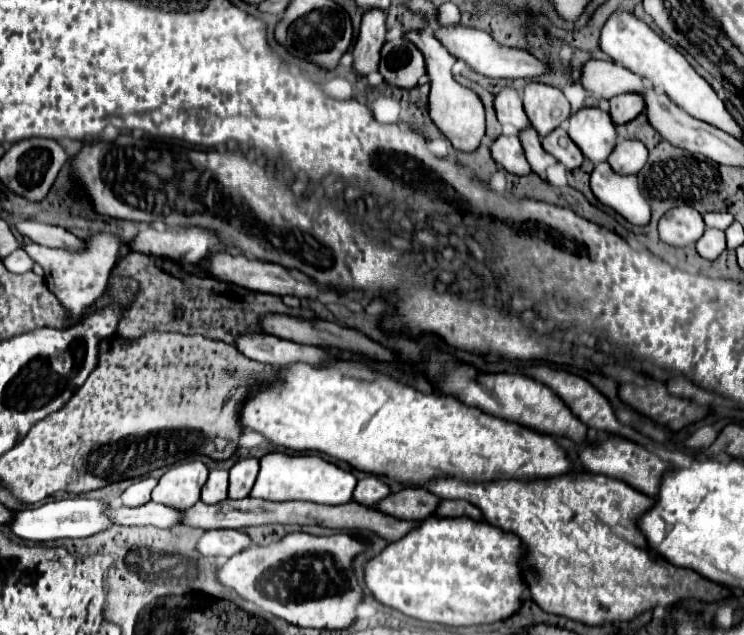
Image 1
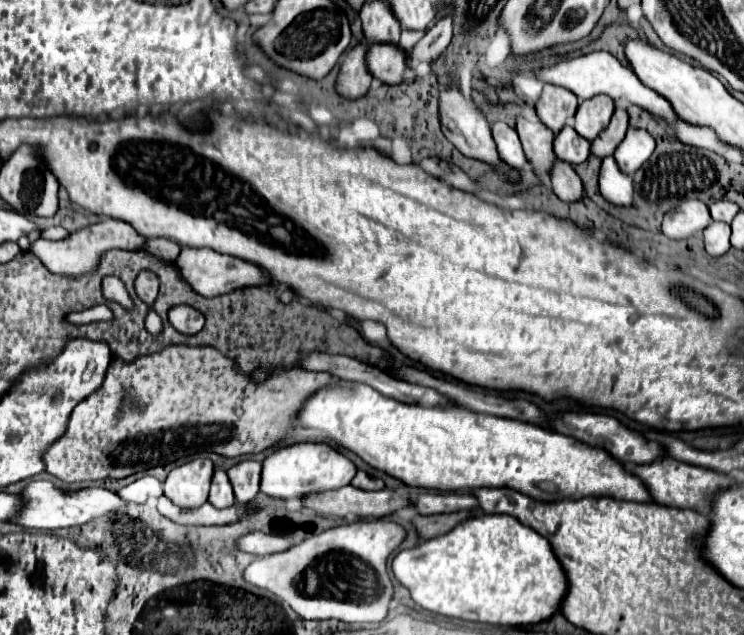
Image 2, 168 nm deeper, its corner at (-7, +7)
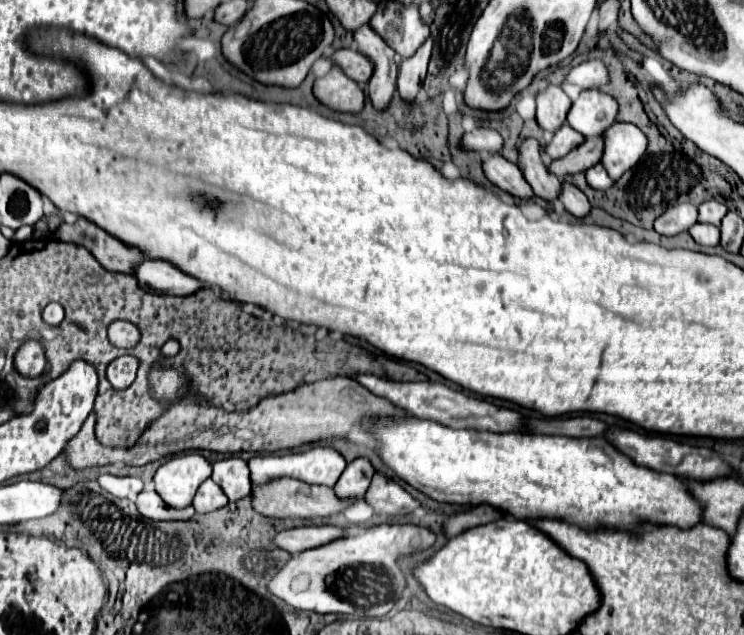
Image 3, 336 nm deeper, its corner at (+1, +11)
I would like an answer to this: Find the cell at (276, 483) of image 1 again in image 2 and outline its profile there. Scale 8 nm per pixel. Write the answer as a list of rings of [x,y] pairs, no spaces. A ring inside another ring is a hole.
[[[296,443],[290,447],[282,447],[268,455],[262,463],[262,479],[260,491],[276,497],[276,499],[302,499],[310,493],[334,491],[348,485],[356,475],[356,467],[342,453],[332,449],[326,443]]]

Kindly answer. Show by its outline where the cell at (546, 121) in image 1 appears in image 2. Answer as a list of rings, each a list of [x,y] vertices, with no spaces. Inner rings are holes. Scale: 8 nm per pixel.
[[[544,85],[544,91],[536,103],[536,113],[546,127],[558,133],[564,125],[572,121],[576,107],[578,101],[572,91],[556,85]]]

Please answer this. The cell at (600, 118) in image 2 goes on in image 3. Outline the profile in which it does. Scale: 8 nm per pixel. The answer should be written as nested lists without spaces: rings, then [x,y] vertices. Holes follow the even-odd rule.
[[[586,89],[578,95],[568,111],[568,123],[572,129],[582,133],[586,139],[602,135],[618,115],[618,103],[612,95],[600,89]]]

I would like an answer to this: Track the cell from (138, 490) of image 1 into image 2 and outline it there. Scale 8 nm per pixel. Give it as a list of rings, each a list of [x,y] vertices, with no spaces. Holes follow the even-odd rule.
[[[146,475],[146,477],[118,489],[118,495],[130,503],[146,503],[148,499],[162,495],[162,481],[152,475]]]

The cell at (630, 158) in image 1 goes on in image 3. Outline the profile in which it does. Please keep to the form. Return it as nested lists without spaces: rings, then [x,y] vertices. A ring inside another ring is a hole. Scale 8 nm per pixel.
[[[616,121],[604,131],[604,153],[600,163],[616,181],[642,157],[646,143],[646,135],[636,125]]]

